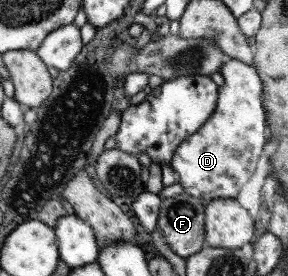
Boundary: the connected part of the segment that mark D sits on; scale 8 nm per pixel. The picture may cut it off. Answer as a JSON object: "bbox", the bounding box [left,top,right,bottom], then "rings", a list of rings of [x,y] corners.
{"bbox":[169,58,266,199],"rings":[[[229,58],[220,66],[219,73],[223,82],[212,114],[176,147],[169,162],[184,193],[197,199],[235,199],[241,186],[254,174],[266,140],[264,110],[260,104],[261,80],[256,69]]]}

